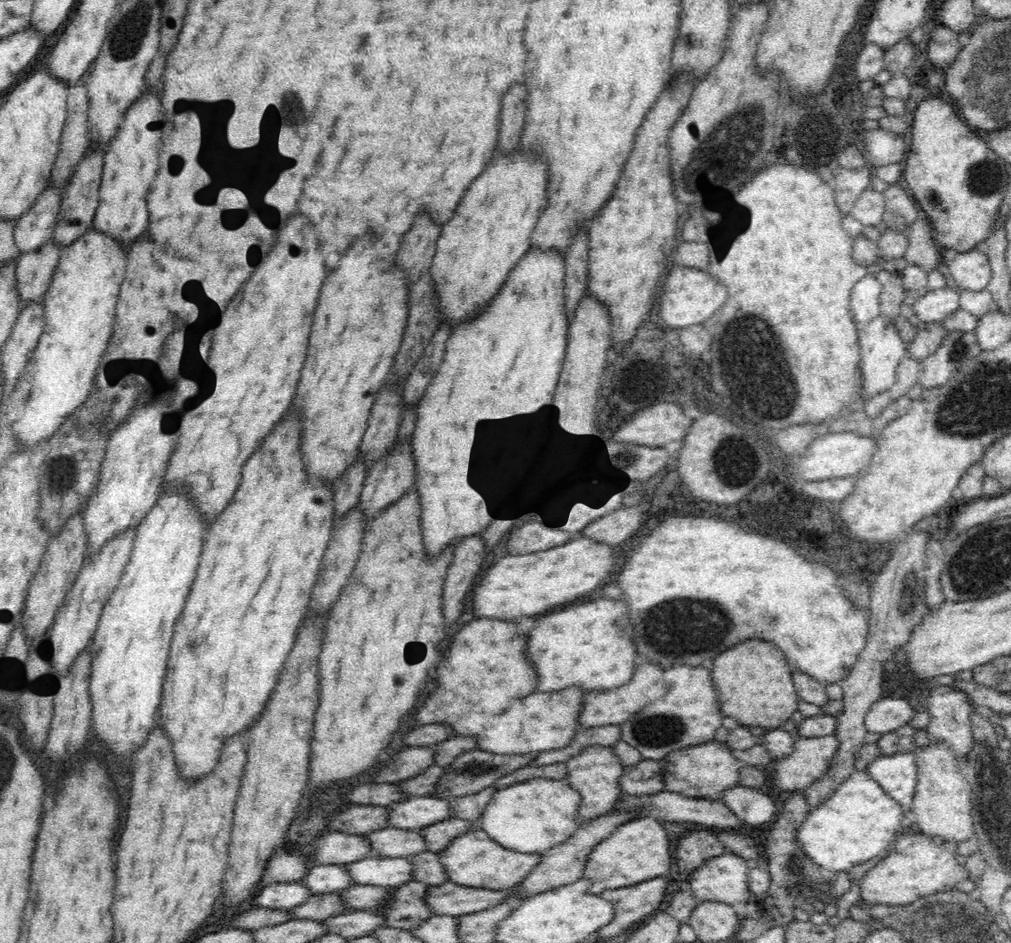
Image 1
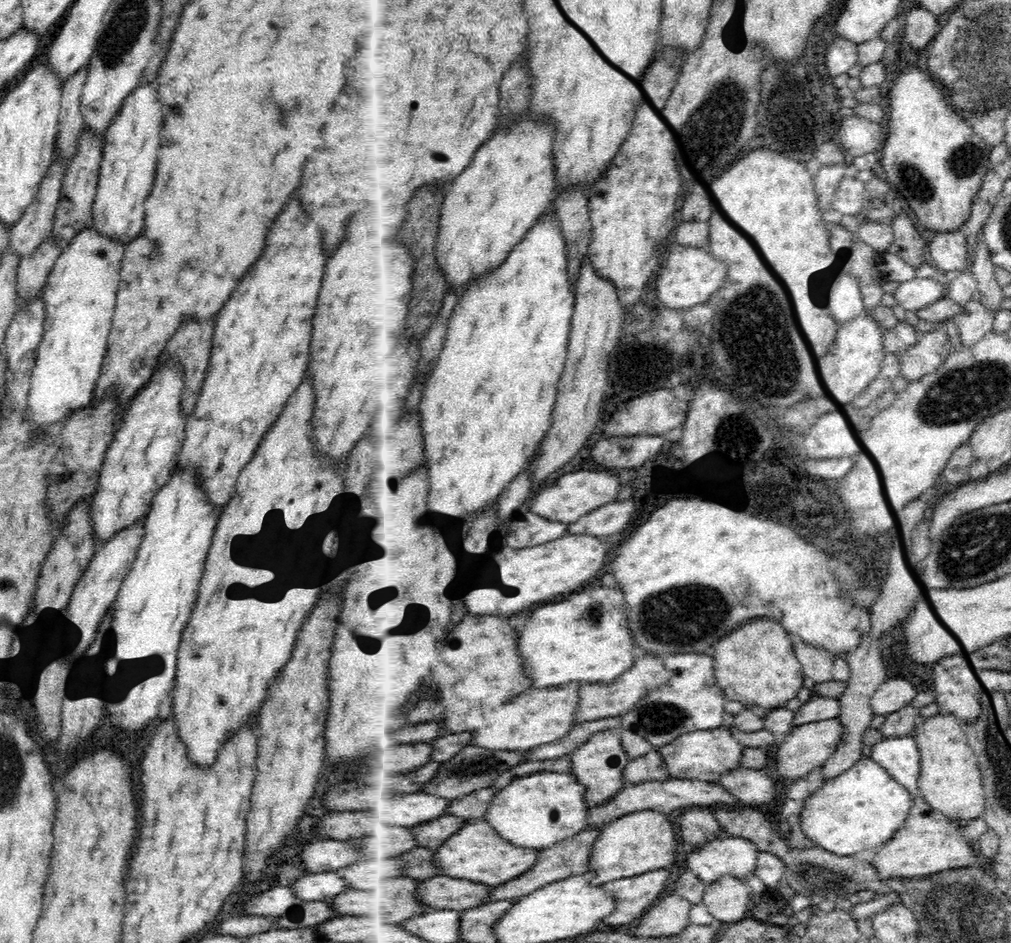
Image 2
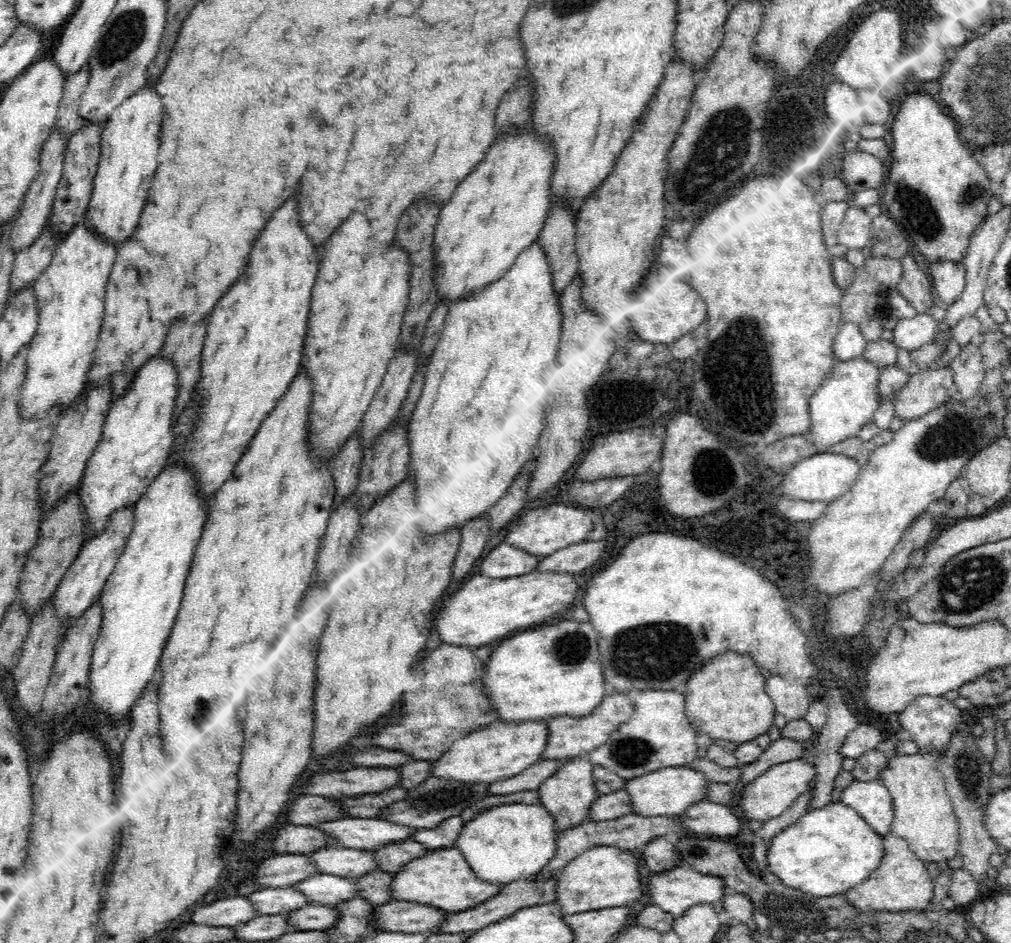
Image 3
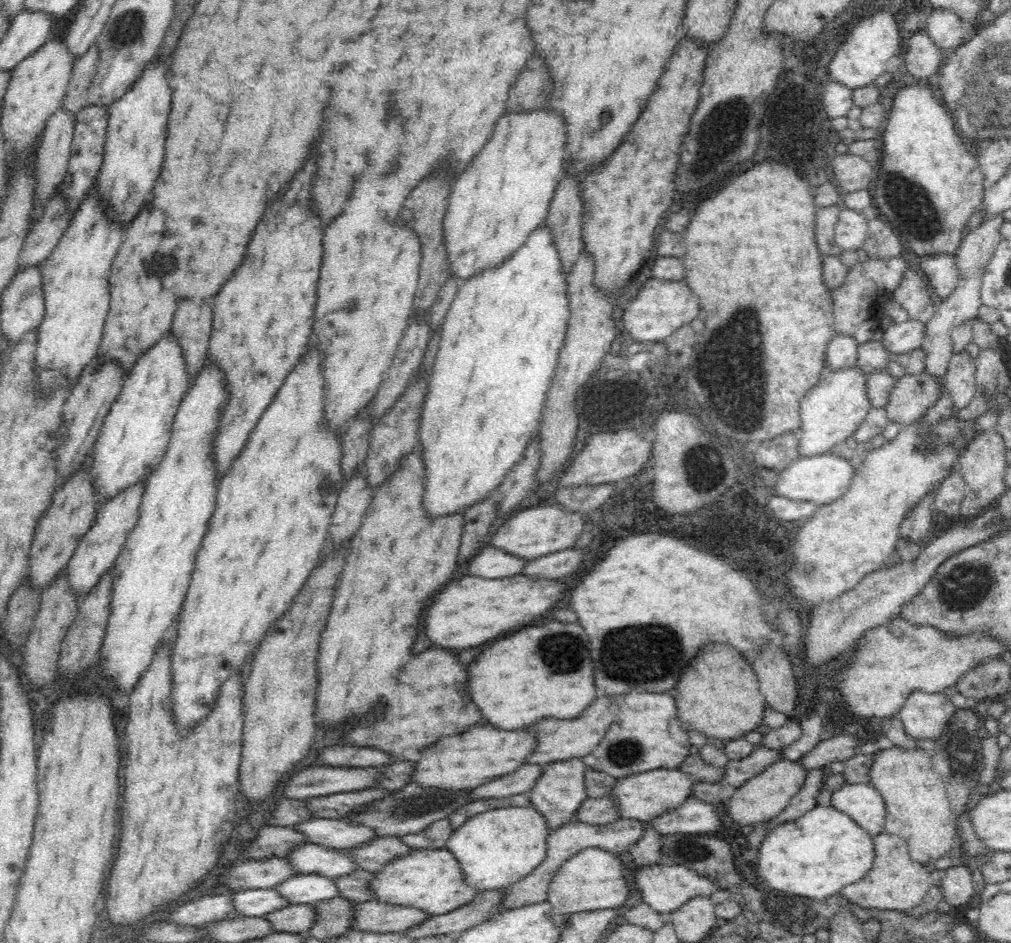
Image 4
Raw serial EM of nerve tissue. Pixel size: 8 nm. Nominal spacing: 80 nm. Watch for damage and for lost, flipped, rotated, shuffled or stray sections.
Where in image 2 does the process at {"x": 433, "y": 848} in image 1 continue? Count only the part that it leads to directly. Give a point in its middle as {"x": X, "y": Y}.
{"x": 432, "y": 835}

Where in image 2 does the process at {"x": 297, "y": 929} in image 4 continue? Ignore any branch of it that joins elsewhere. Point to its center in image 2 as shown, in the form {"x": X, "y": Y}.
{"x": 361, "y": 903}

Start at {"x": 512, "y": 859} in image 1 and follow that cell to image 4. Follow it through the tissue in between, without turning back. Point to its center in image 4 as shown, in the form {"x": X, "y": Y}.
{"x": 431, "y": 880}

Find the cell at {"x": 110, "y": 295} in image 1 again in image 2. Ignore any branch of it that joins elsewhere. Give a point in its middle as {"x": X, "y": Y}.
{"x": 81, "y": 297}

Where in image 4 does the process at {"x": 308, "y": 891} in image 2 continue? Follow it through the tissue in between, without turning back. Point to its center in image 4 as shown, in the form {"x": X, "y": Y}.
{"x": 257, "y": 903}

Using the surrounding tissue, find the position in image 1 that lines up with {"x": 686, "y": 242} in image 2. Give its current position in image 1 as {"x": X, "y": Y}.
{"x": 683, "y": 257}

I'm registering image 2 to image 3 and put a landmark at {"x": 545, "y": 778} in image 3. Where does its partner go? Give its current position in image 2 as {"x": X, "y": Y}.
{"x": 568, "y": 745}

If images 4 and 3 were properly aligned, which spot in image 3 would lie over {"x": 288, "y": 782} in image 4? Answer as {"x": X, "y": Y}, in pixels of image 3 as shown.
{"x": 291, "y": 779}

